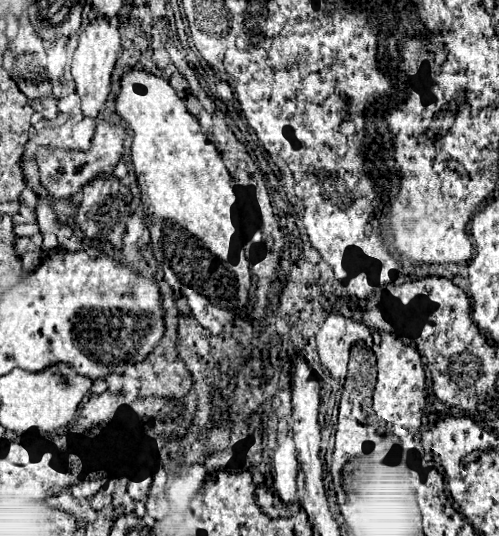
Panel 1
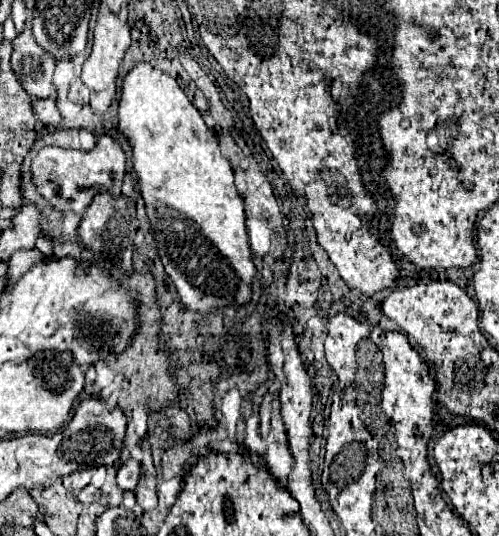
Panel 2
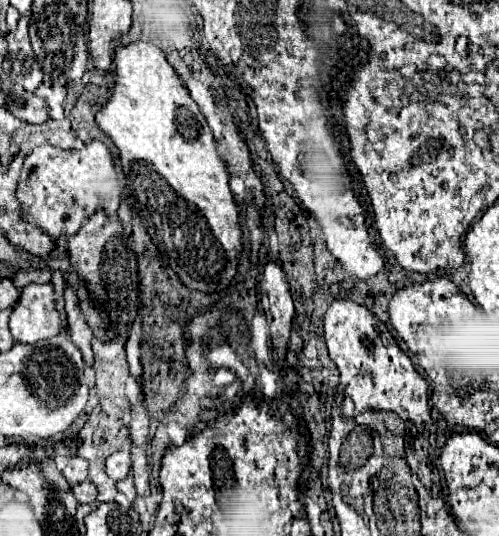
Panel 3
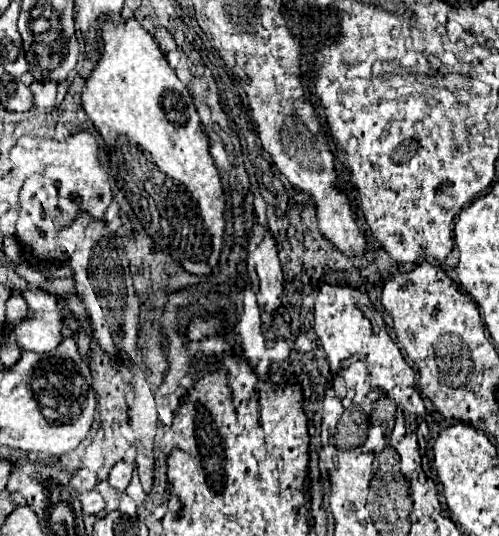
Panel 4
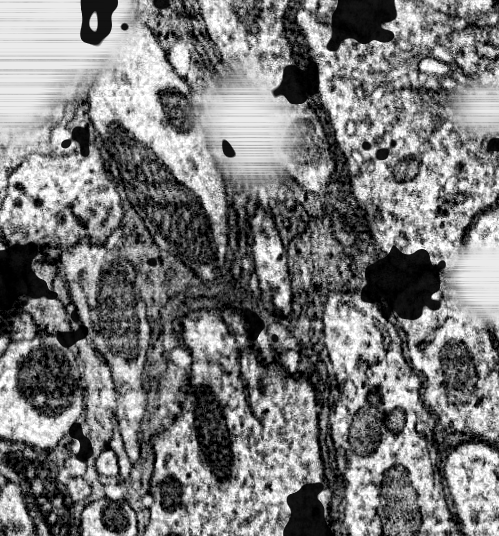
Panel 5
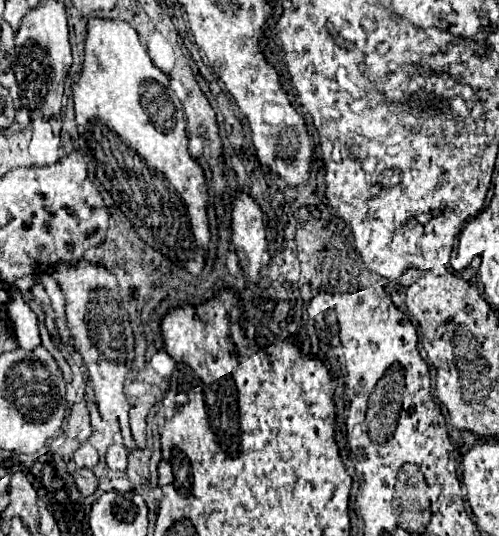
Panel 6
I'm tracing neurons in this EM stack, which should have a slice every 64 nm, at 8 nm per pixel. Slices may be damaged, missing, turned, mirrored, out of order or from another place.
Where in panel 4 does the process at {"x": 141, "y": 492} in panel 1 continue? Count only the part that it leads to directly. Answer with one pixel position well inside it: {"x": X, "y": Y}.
{"x": 120, "y": 478}

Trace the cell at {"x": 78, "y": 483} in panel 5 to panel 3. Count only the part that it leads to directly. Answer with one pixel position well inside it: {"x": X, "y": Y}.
{"x": 87, "y": 492}

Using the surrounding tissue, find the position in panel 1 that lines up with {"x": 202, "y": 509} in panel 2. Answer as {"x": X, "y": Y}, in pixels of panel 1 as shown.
{"x": 211, "y": 514}

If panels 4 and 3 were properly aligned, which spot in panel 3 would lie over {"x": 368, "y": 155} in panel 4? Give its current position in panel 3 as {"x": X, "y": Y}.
{"x": 377, "y": 167}

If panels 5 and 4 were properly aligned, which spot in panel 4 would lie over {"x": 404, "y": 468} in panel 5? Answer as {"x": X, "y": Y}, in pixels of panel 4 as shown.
{"x": 395, "y": 456}

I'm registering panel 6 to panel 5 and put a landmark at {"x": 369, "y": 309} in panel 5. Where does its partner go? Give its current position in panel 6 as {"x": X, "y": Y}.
{"x": 382, "y": 303}

